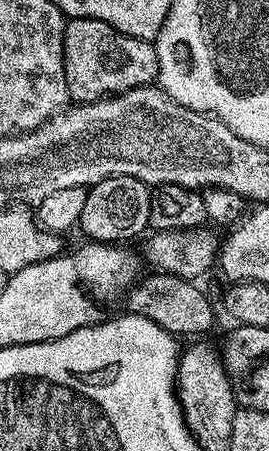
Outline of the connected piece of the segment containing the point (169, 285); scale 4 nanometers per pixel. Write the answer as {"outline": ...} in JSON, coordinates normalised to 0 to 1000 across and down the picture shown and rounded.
{"outline":[[[576,601],[572,612],[532,610],[513,627],[498,632],[461,656],[465,670],[483,672],[480,690],[506,701],[532,701],[565,714],[580,714],[580,723],[595,723],[610,732],[625,732],[654,749],[677,745],[721,745],[706,749],[736,749],[747,736],[766,736],[796,718],[796,683],[781,676],[781,665],[732,636],[725,623],[688,621],[677,612],[647,612],[632,603]]]}

